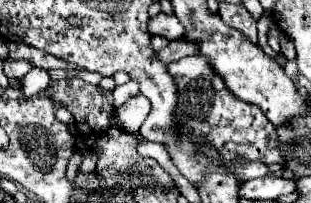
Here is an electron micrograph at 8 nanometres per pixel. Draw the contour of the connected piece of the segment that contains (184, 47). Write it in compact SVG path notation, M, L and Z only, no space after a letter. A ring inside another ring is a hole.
M174 40L170 42L166 48L162 48L160 52L156 52L156 58L162 62L162 64L170 64L170 62L176 62L184 56L192 56L198 52L198 46L194 42L184 42L184 40Z

